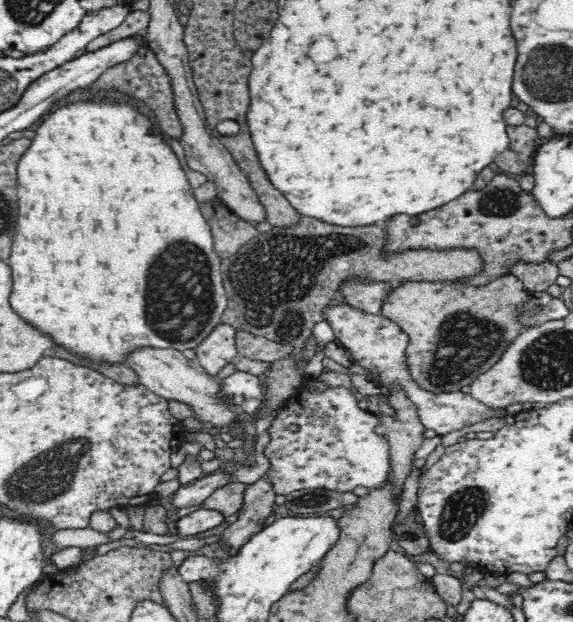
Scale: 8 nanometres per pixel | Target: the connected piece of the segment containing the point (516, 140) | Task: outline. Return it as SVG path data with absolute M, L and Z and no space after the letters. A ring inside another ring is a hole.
M525 124L519 126L507 127L508 148L494 159L495 165L509 175L523 175L532 164L536 149L544 142L536 129Z

